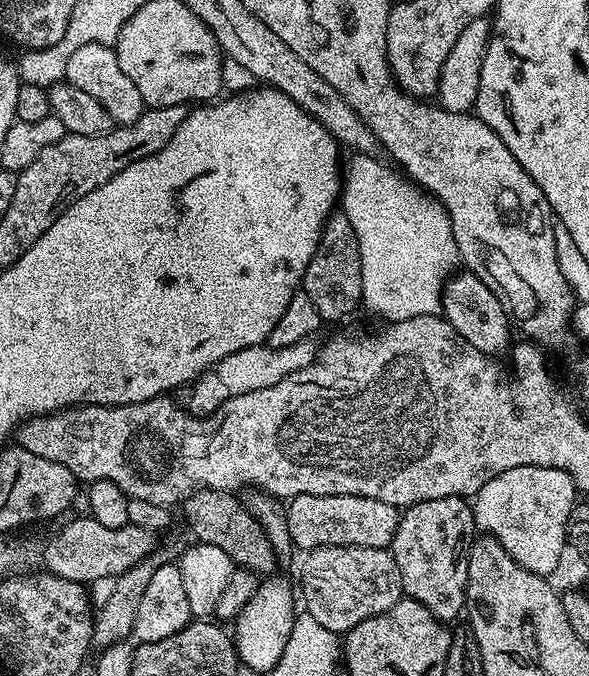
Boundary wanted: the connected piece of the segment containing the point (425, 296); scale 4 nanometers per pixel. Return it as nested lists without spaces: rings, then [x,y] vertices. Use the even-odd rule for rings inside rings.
[[[356,154],[351,158],[353,160],[349,164],[347,161],[342,172],[342,211],[346,218],[350,218],[354,234],[358,234],[363,307],[377,312],[384,322],[441,315],[440,299],[444,293],[444,283],[461,263],[447,212],[431,195],[425,194],[413,181],[401,175],[391,163],[383,164],[375,160],[377,157],[372,154]]]

